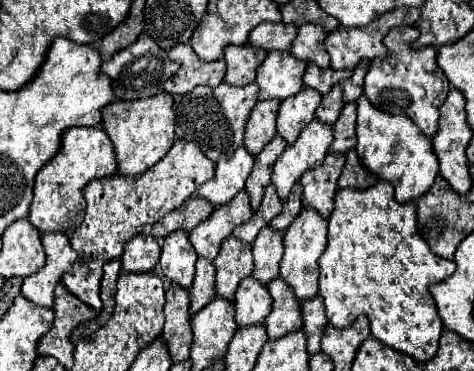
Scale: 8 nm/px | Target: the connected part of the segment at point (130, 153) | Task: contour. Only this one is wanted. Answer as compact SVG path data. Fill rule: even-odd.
M161 92L145 100L111 102L103 108L103 130L111 138L117 156L117 174L141 176L153 164L157 164L175 142L175 112L173 96Z

